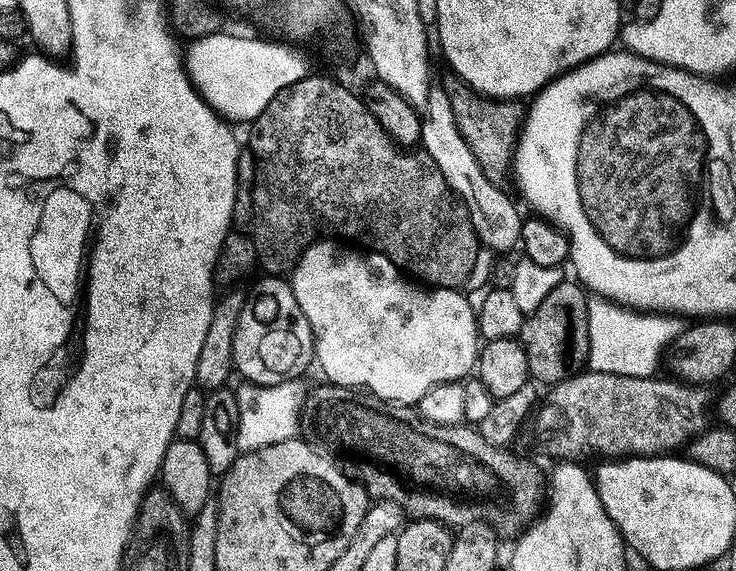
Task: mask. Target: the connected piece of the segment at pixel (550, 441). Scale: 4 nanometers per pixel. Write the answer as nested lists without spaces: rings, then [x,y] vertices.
[[[591,370],[581,371],[575,376],[571,376],[568,380],[563,380],[560,384],[551,385],[550,391],[543,397],[542,403],[539,405],[538,411],[535,413],[536,420],[536,436],[540,439],[540,444],[544,448],[548,448],[548,452],[560,462],[576,462],[580,456],[604,456],[600,458],[660,458],[665,454],[676,454],[680,447],[691,445],[692,441],[698,436],[703,436],[709,431],[708,412],[710,416],[710,400],[708,404],[708,396],[703,387],[685,384],[676,378],[667,378],[668,380],[660,380],[661,378],[630,378],[629,376],[619,376],[618,374],[602,374],[601,372],[593,372]]]

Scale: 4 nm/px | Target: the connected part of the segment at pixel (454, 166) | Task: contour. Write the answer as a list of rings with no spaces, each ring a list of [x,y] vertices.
[[[433,87],[427,108],[422,112],[422,148],[428,156],[434,158],[447,185],[454,190],[467,206],[471,221],[474,222],[475,232],[479,236],[481,245],[493,253],[508,252],[521,245],[524,226],[524,216],[521,216],[506,190],[492,184],[482,172],[468,142],[464,140],[457,126],[456,116],[452,110],[450,98],[443,87]]]

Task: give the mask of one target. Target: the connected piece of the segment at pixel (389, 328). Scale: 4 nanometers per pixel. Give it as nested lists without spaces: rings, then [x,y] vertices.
[[[340,242],[311,244],[292,269],[290,283],[316,335],[315,363],[318,368],[320,364],[329,385],[363,390],[396,406],[414,406],[439,384],[455,384],[477,371],[482,347],[478,312],[463,291],[421,286],[379,252],[357,250]]]

